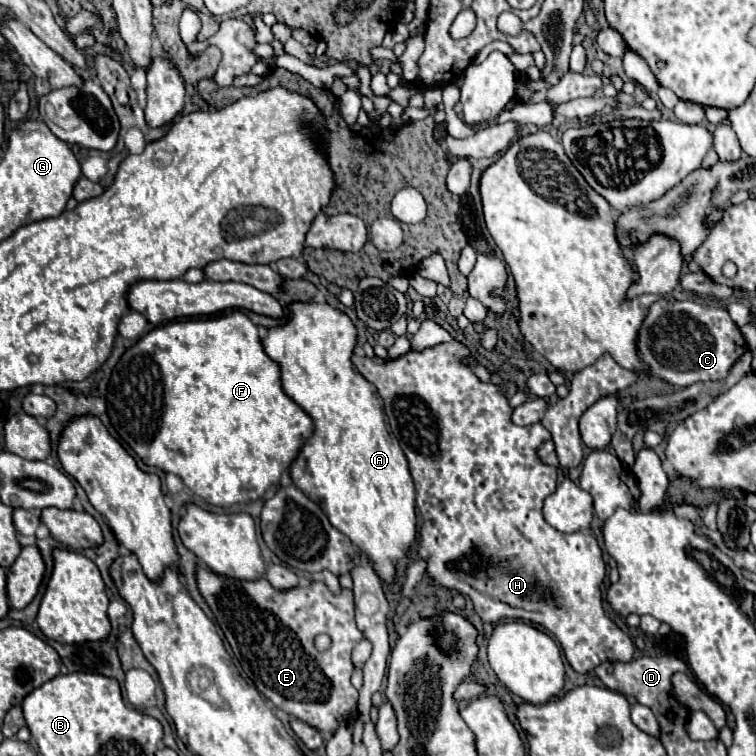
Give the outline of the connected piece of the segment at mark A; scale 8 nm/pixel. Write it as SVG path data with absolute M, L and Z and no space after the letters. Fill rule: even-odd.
M294 303L292 319L284 327L268 329L268 337L262 339L262 345L266 355L280 365L280 379L286 395L296 401L316 425L314 435L304 443L298 459L292 463L290 477L294 485L316 501L330 523L366 555L380 581L394 585L398 571L408 565L418 535L416 489L408 471L408 461L386 421L384 403L376 387L360 375L350 359L356 345L356 327L346 313L332 309L328 303Z

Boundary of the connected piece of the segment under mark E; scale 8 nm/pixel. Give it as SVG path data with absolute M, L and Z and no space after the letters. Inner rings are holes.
M204 567L198 569L196 579L198 579L200 593L204 595L212 613L216 615L218 625L222 627L244 673L252 679L252 683L258 687L258 691L266 699L270 699L284 713L312 725L322 735L330 735L338 729L342 721L350 721L358 717L358 707L356 707L358 691L350 683L350 677L354 671L350 655L352 655L354 645L360 643L364 635L360 633L354 621L352 591L342 589L340 595L332 595L330 589L320 581L312 583L310 587L276 591L266 579L258 579L258 581L228 579ZM318 633L328 633L332 637L332 647L328 651L322 651L322 653L316 651L312 641Z

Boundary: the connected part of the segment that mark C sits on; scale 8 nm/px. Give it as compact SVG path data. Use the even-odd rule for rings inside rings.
M656 301L638 333L638 355L650 365L650 375L678 387L698 381L720 381L728 377L732 365L746 353L748 345L730 319L728 311L718 305L688 301Z

